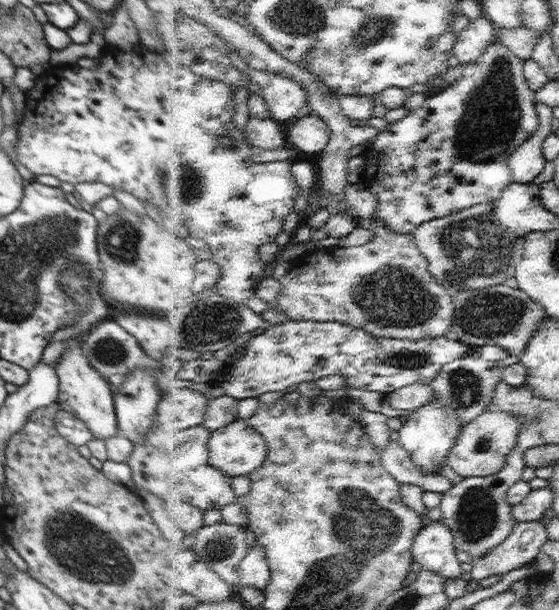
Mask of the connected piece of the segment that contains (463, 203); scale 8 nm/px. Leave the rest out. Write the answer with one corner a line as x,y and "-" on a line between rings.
499,39
494,42
483,54
480,59
468,64
464,68
464,74
458,84
446,88
439,94
430,96
424,106
418,108
414,113
409,113
397,123
390,124
384,129
367,148
367,170
363,181
368,185
372,193
378,195
378,206
375,218
380,221
386,221
390,229
396,233
415,233
425,222
444,218
450,214
459,212
462,209
470,209
480,204
490,204
500,200
504,192
516,182
516,175
513,173
511,158
512,155
527,141
530,140
541,127
541,116
539,112
539,101
536,91
528,82
526,73
527,61
518,57
510,47
503,44

